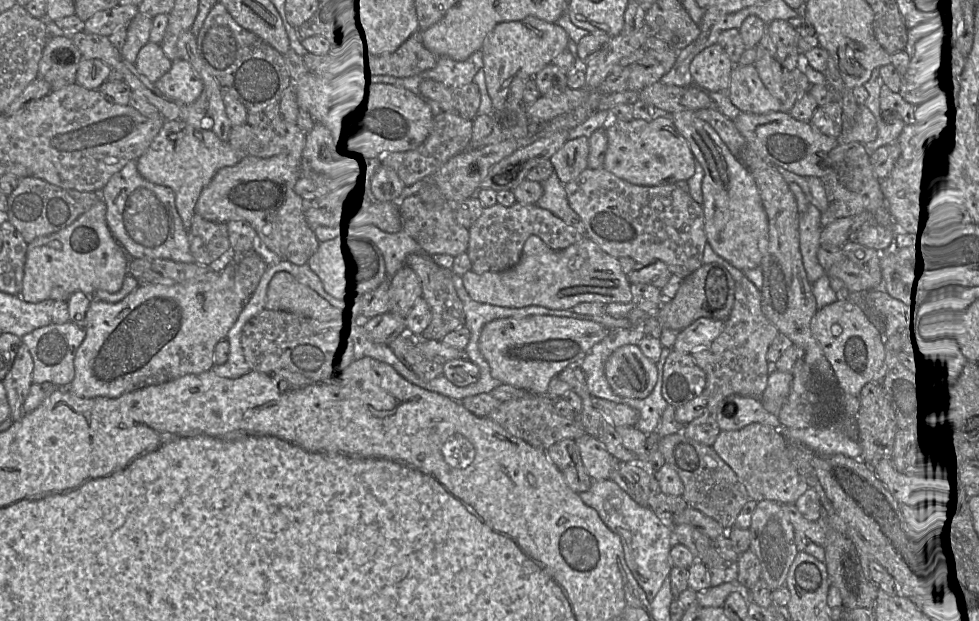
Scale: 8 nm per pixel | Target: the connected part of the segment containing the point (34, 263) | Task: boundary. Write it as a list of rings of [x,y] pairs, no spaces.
[[[100,198],[65,229],[39,237],[27,245],[21,298],[28,303],[67,301],[75,292],[92,297],[97,291],[118,292],[128,275],[128,256],[113,238],[106,221],[106,205]]]

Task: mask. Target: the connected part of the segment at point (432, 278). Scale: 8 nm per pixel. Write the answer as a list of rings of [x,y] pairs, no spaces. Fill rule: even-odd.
[[[424,251],[410,254],[406,259],[406,264],[417,274],[422,286],[422,297],[426,300],[431,310],[431,322],[422,333],[422,340],[442,341],[448,333],[465,325],[463,303],[457,295],[453,283],[454,273],[452,270],[439,266],[434,261],[434,258]]]

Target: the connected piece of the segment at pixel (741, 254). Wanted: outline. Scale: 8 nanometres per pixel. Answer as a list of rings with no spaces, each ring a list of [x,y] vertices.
[[[676,112],[672,114],[672,120],[704,170],[702,208],[708,243],[715,253],[742,272],[761,267],[762,257],[769,243],[769,225],[753,176],[733,155],[715,129],[700,119],[696,112]]]

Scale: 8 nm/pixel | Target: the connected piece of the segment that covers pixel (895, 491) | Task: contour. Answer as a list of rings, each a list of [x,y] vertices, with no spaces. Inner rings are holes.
[[[892,459],[880,460],[873,470],[899,503],[912,502],[922,508],[928,503],[926,487],[919,474],[899,472]]]

